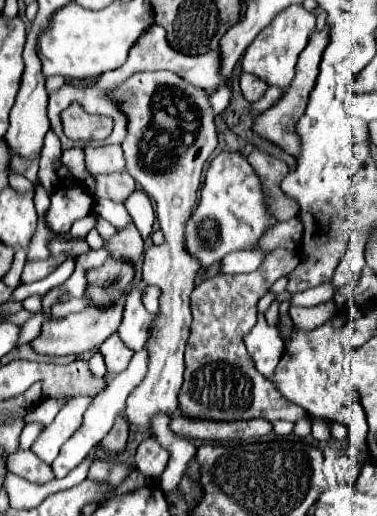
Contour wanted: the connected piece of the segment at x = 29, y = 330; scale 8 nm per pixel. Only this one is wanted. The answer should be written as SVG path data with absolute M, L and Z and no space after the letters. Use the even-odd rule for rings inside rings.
M40 313L40 315L34 315L26 325L22 325L22 337L18 337L18 345L24 345L24 343L30 343L32 339L36 339L44 321L48 321L48 315Z

